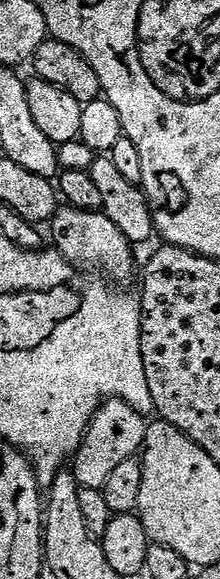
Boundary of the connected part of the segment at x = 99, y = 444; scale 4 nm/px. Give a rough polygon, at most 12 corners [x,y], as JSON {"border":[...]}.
{"border":[[108,398],[71,465],[80,488],[103,489],[142,450],[146,418]]}

